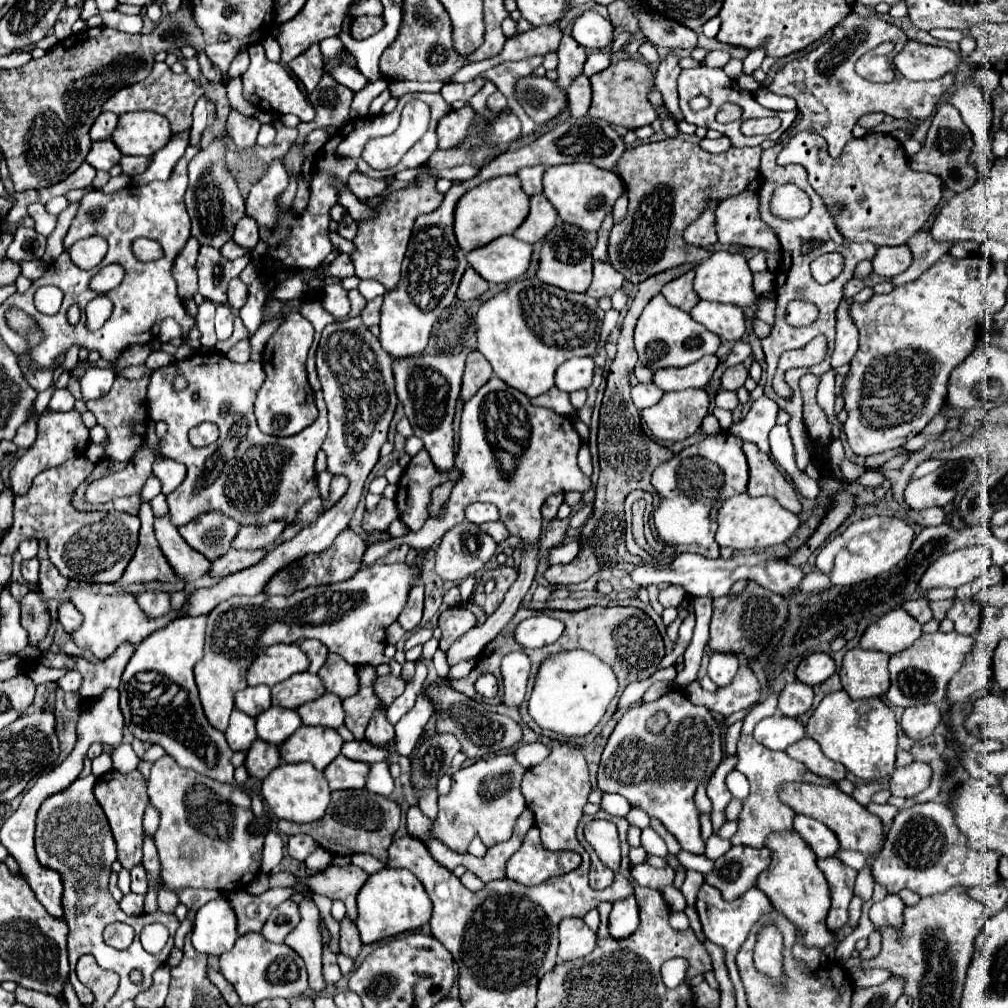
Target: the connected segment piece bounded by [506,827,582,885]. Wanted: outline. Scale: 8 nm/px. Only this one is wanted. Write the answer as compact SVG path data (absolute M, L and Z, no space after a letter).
M532 827L524 837L522 847L508 859L506 875L522 885L538 885L554 875L566 875L580 867L582 857L572 851L550 853L540 843L538 827Z

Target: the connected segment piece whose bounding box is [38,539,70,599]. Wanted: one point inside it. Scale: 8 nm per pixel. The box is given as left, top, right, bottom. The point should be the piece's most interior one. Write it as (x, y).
(52, 584)

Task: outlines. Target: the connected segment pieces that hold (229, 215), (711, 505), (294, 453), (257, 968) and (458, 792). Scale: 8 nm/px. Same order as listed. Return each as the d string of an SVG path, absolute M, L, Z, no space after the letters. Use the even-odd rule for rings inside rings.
M214 139L188 163L190 183L186 191L186 209L192 219L192 237L198 239L200 245L212 245L214 249L220 249L226 241L232 239L236 223L244 217L244 199L238 191L236 179L226 167L224 153L224 141Z
M724 431L718 433L714 437L708 437L700 443L694 443L686 449L682 449L678 455L674 455L670 461L662 463L660 467L654 469L652 473L652 485L660 495L660 505L654 513L654 525L656 531L660 535L660 539L668 545L672 545L676 549L676 553L686 553L686 551L694 551L698 555L710 557L710 559L718 559L718 543L714 541L714 533L716 533L716 515L718 515L718 507L740 493L746 493L746 485L748 485L748 463L746 463L746 455L742 451L742 439Z
M198 351L194 357L186 361L174 361L168 367L154 369L148 385L148 415L150 419L164 421L168 425L166 437L160 441L160 453L164 457L170 457L174 461L180 461L186 465L186 479L182 481L180 487L176 487L168 495L168 507L170 507L170 517L176 527L190 523L202 513L208 511L220 511L224 515L230 515L236 519L240 525L264 525L272 523L272 519L284 519L286 525L296 519L296 511L312 497L320 497L318 491L318 481L316 481L316 471L314 471L314 461L316 453L320 451L322 443L328 432L327 408L322 391L314 393L314 400L317 410L320 411L318 419L300 431L300 435L290 435L290 437L274 437L274 435L264 435L258 429L256 417L254 417L254 399L258 389L264 383L264 369L260 363L232 363L228 357L220 355L218 351ZM184 375L188 381L188 387L182 393L172 391L172 381L174 377ZM194 393L200 395L198 401L194 401ZM200 421L214 421L220 427L220 439L226 441L216 441L208 447L196 449L188 443L188 429L198 425Z
M246 933L238 937L232 951L220 955L220 971L234 985L242 1005L256 1005L262 999L296 999L308 989L308 975L304 961L288 945L266 941L260 933Z
M500 755L494 759L478 761L452 775L452 789L446 797L438 797L438 815L432 821L432 835L454 853L468 853L468 843L480 837L486 847L508 841L512 827L520 813L526 809L520 793L520 781L526 769L514 755Z

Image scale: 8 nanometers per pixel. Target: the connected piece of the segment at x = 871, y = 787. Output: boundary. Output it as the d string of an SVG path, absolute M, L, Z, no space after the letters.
M862 783L862 785L858 785L856 789L854 789L854 793L852 793L852 797L860 803L860 805L868 805L870 803L870 797L876 793L876 791L880 791L880 789L884 789L884 785L880 785L880 783Z

